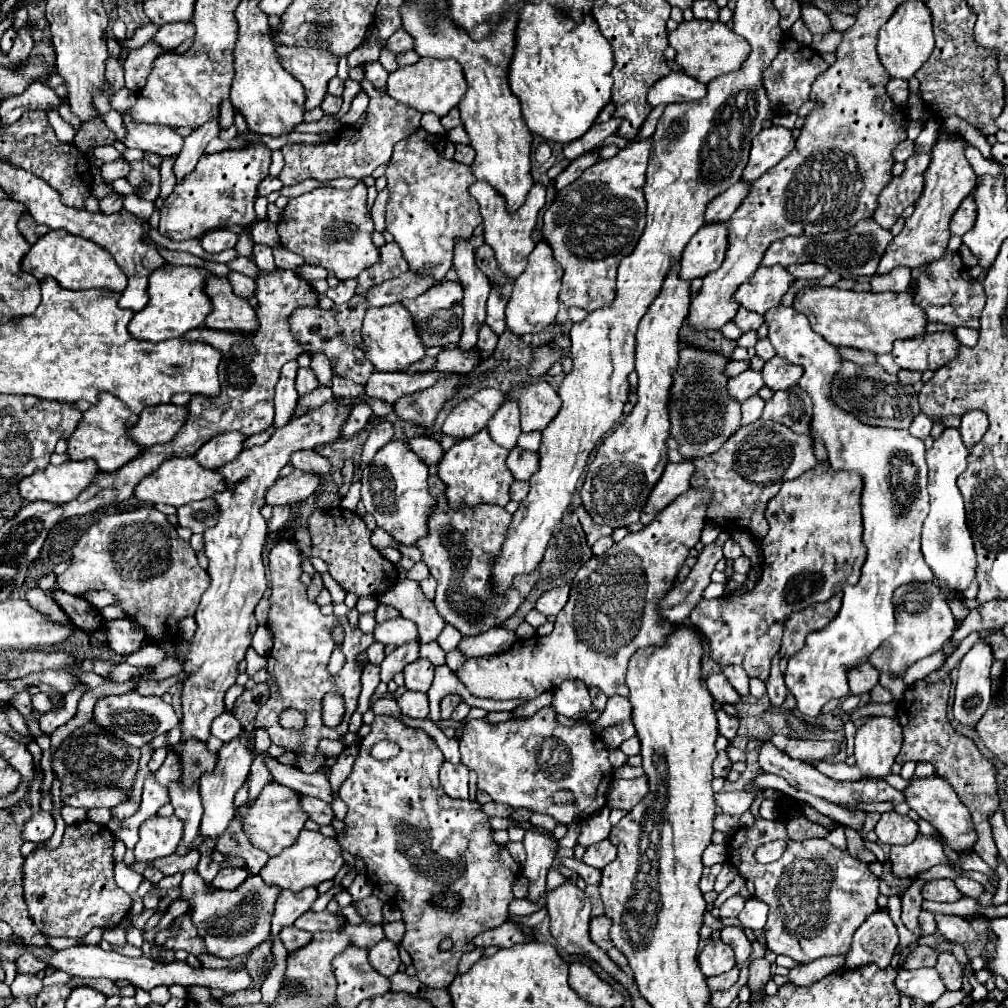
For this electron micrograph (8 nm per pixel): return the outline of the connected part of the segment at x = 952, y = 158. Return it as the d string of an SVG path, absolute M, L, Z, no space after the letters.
M947 131L939 133L935 145L931 147L931 163L925 171L923 193L915 201L913 215L905 219L905 227L887 247L877 273L889 273L895 267L917 269L923 267L925 263L939 261L947 255L947 241L951 237L949 233L951 215L977 185L977 175L973 173L971 165L965 159L965 147L967 143L959 133L947 133Z

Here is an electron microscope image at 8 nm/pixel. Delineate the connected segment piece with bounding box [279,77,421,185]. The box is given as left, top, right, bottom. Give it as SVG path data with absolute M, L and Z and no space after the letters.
M365 77L361 85L363 85L363 91L369 95L369 109L363 115L365 123L347 127L351 137L345 137L345 129L343 129L343 135L337 135L333 141L327 141L327 143L285 145L281 149L285 157L285 167L279 173L279 179L283 181L283 185L295 185L305 179L315 179L323 183L337 177L351 177L361 181L369 177L379 165L385 165L391 159L395 143L399 143L401 139L409 137L415 129L419 129L421 115L415 109L391 99L383 89L375 89Z

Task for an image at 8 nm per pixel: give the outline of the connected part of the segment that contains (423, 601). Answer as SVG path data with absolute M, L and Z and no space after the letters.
M397 579L395 585L379 597L379 603L395 607L405 619L411 619L419 627L421 643L435 641L445 627L445 621L439 617L433 601L423 595L417 581Z

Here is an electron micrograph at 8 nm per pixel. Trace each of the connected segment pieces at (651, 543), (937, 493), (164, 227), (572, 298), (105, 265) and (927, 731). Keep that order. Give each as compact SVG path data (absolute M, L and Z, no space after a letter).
M691 487L683 497L677 497L663 509L651 525L629 533L623 541L615 543L607 555L591 557L577 571L569 601L557 615L555 629L547 637L535 635L531 639L519 639L507 653L465 661L457 671L459 681L471 695L495 701L535 699L567 679L579 679L587 687L595 685L607 697L627 697L625 671L629 657L639 647L663 645L675 629L675 625L659 615L657 603L665 591L671 589L689 551L701 539L709 503L711 491Z
M945 429L935 441L933 447L927 449L927 467L929 467L929 501L931 501L931 511L923 523L923 539L921 539L921 549L925 555L927 565L933 569L935 579L939 583L945 583L957 591L965 591L969 583L975 579L975 549L971 541L971 533L967 527L965 519L965 507L963 507L963 497L957 487L957 477L967 469L967 447L961 441L961 435L957 429Z
M245 143L241 149L227 149L201 157L197 167L175 185L173 193L161 207L159 233L183 241L201 237L205 231L219 225L251 225L255 221L253 203L257 199L259 181L269 175L271 151L259 143Z
M651 139L633 141L613 159L595 163L585 169L577 181L561 189L545 211L541 235L563 269L561 301L567 307L581 307L591 313L615 299L617 265L621 257L635 249L635 243L645 229L643 185L649 149Z
M63 229L45 233L25 255L21 269L25 273L35 275L39 281L45 277L53 277L61 287L69 289L111 289L111 291L123 291L127 285L125 273L119 269L119 265L111 259L111 255L95 245L89 239L65 233Z
M945 675L941 681L931 683L929 679L921 679L907 687L903 693L903 699L897 703L897 717L903 723L903 747L897 757L897 763L907 761L927 761L933 763L935 775L945 779L953 791L959 795L959 799L965 803L965 807L971 811L975 831L979 835L979 841L975 845L975 851L981 855L981 859L991 865L991 869L997 867L997 847L991 837L991 825L989 825L989 813L993 813L999 807L997 797L997 769L991 761L987 761L977 745L957 733L947 719L947 701L949 701L949 689L951 689L951 677Z

